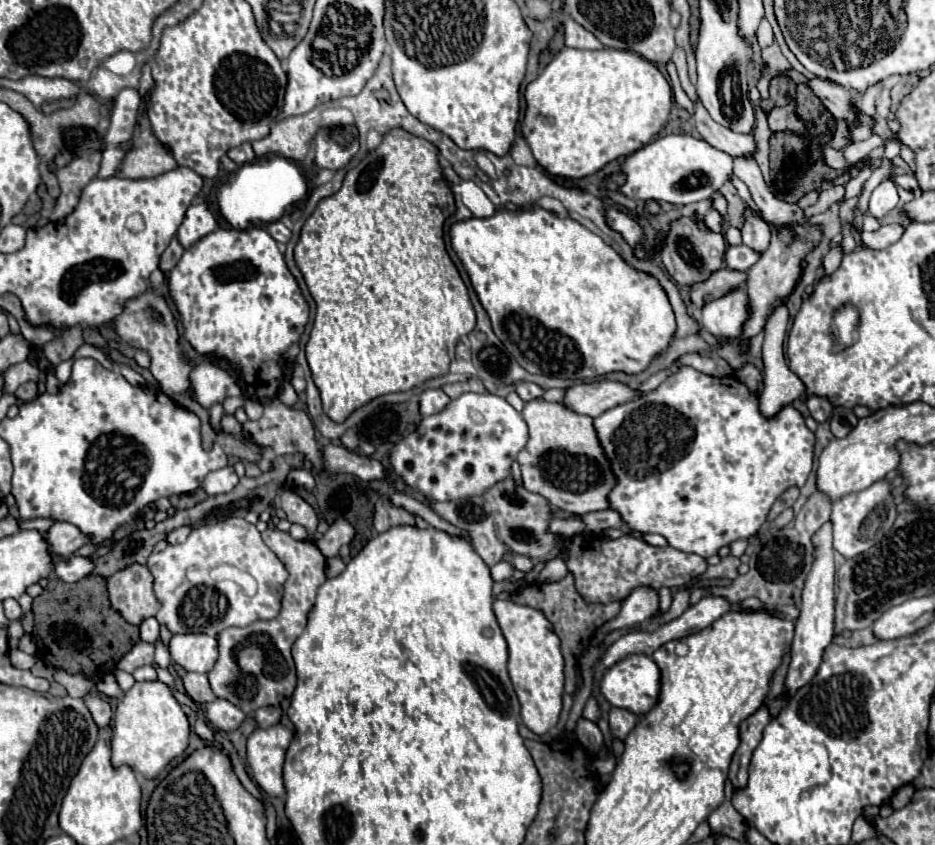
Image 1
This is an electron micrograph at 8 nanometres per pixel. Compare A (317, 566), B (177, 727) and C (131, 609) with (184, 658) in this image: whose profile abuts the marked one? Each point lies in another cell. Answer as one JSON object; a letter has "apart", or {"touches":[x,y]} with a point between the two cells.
{"A":{"touches":[217,656]},"B":"apart","C":"apart"}

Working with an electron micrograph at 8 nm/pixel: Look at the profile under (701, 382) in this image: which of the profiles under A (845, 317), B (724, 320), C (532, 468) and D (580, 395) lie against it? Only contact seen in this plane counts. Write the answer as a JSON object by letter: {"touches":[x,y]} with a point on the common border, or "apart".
{"A":"apart","B":"apart","C":{"touches":[608,458]},"D":{"touches":[616,405]}}

